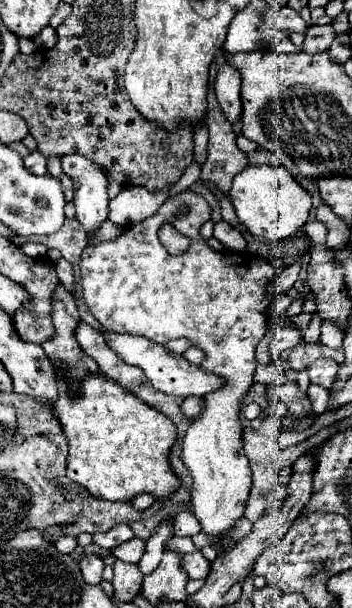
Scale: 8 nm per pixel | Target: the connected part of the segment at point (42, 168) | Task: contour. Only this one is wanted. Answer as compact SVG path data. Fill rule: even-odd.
M30 152L30 154L24 158L24 166L26 166L32 174L38 174L38 176L48 174L48 172L46 172L46 158L44 158L40 152Z

